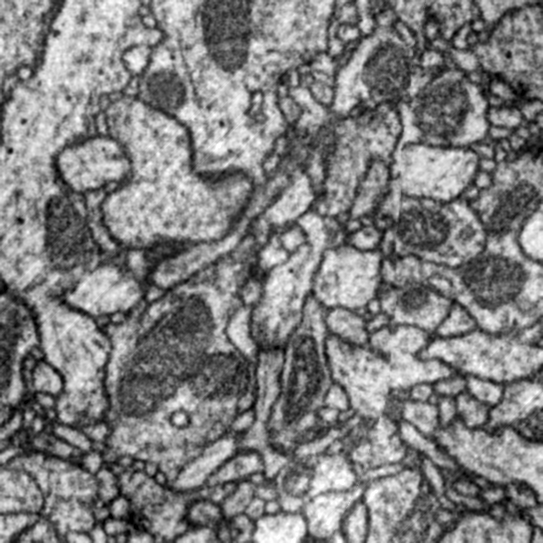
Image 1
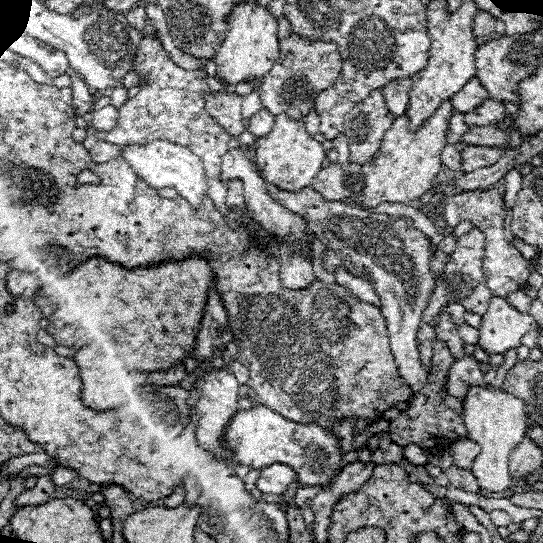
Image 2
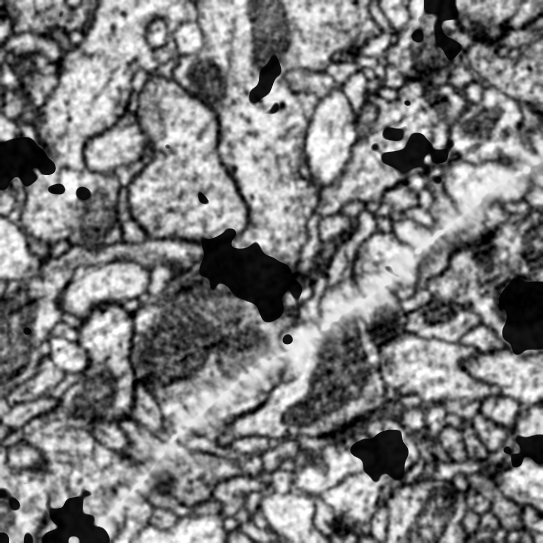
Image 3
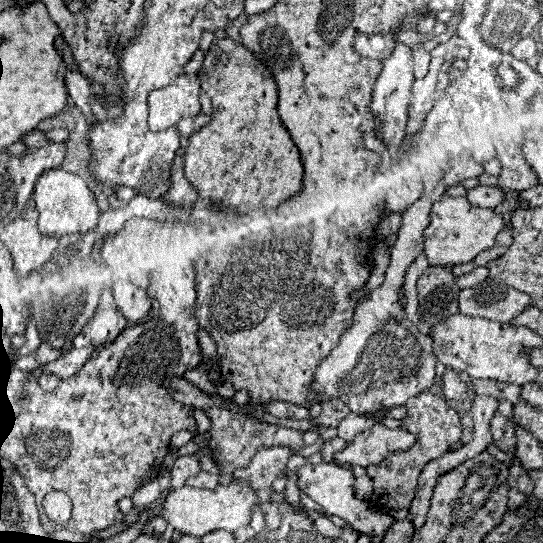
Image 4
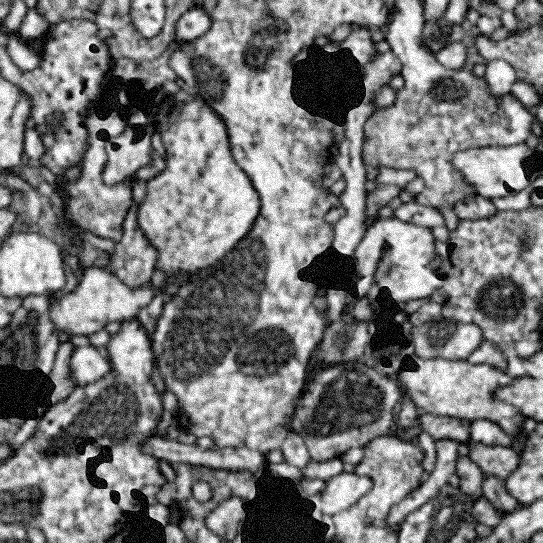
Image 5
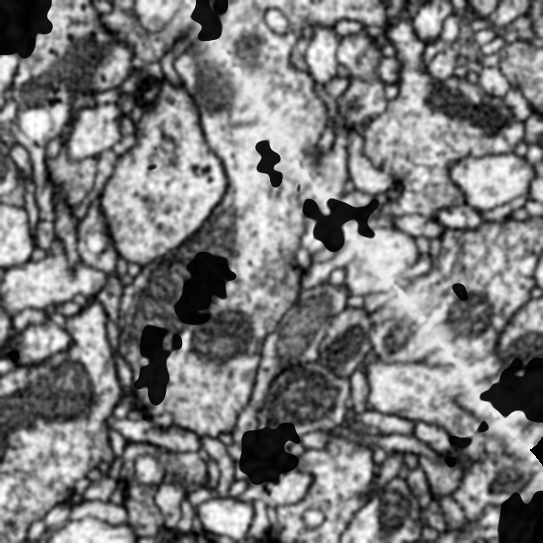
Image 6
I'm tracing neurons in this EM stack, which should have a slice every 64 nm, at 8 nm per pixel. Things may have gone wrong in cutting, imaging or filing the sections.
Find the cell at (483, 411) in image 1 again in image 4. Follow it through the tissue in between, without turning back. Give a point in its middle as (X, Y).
(540, 424)

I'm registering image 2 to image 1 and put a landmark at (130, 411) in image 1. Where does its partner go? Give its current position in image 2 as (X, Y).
(331, 413)

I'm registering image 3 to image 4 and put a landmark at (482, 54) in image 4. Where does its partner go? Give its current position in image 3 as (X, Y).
(417, 81)

